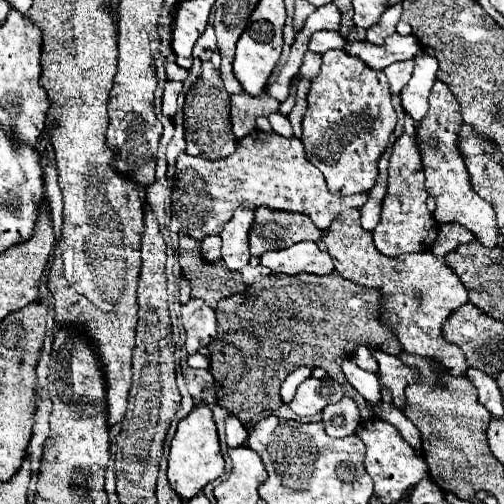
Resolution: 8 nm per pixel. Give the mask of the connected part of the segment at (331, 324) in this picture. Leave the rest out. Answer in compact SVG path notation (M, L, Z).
M338 271L322 277L312 273L270 273L256 277L246 291L224 297L216 307L218 335L208 349L218 403L248 427L260 413L282 405L280 385L288 373L310 365L322 367L342 385L344 395L358 405L364 421L372 419L368 401L344 377L342 361L350 359L358 345L382 349L384 353L404 351L396 333L382 323L382 307L380 289L346 281Z

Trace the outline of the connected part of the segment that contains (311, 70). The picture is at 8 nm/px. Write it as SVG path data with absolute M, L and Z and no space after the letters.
M308 51L306 57L304 57L304 63L300 67L300 73L298 73L298 79L308 79L312 81L316 75L318 75L318 69L320 69L320 53L312 53Z

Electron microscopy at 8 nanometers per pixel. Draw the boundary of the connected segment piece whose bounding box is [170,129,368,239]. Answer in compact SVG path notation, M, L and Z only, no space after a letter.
M256 129L236 141L236 151L230 157L216 161L190 157L186 153L178 157L172 189L170 231L204 239L208 235L218 235L222 225L226 225L226 221L234 215L234 209L256 211L258 207L304 213L312 217L316 227L326 229L336 215L350 207L362 207L366 199L366 193L356 193L350 197L332 195L322 173L306 161L306 151L298 137L286 139L274 131L264 133Z

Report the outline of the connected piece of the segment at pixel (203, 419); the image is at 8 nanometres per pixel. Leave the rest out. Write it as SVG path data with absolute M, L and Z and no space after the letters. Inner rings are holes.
M196 405L180 423L176 429L176 435L170 443L170 457L168 457L168 481L174 487L174 491L182 499L194 497L204 485L224 475L224 457L220 453L220 441L216 433L216 425L210 413L208 405Z

